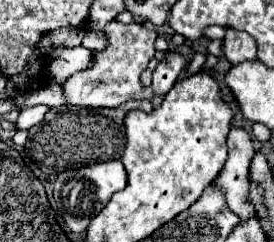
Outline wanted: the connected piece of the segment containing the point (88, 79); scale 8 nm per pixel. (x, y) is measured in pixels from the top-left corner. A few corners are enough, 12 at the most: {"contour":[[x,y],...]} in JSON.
{"contour":[[138,22],[104,26],[108,46],[64,80],[66,104],[160,102],[140,74],[158,34]]}

